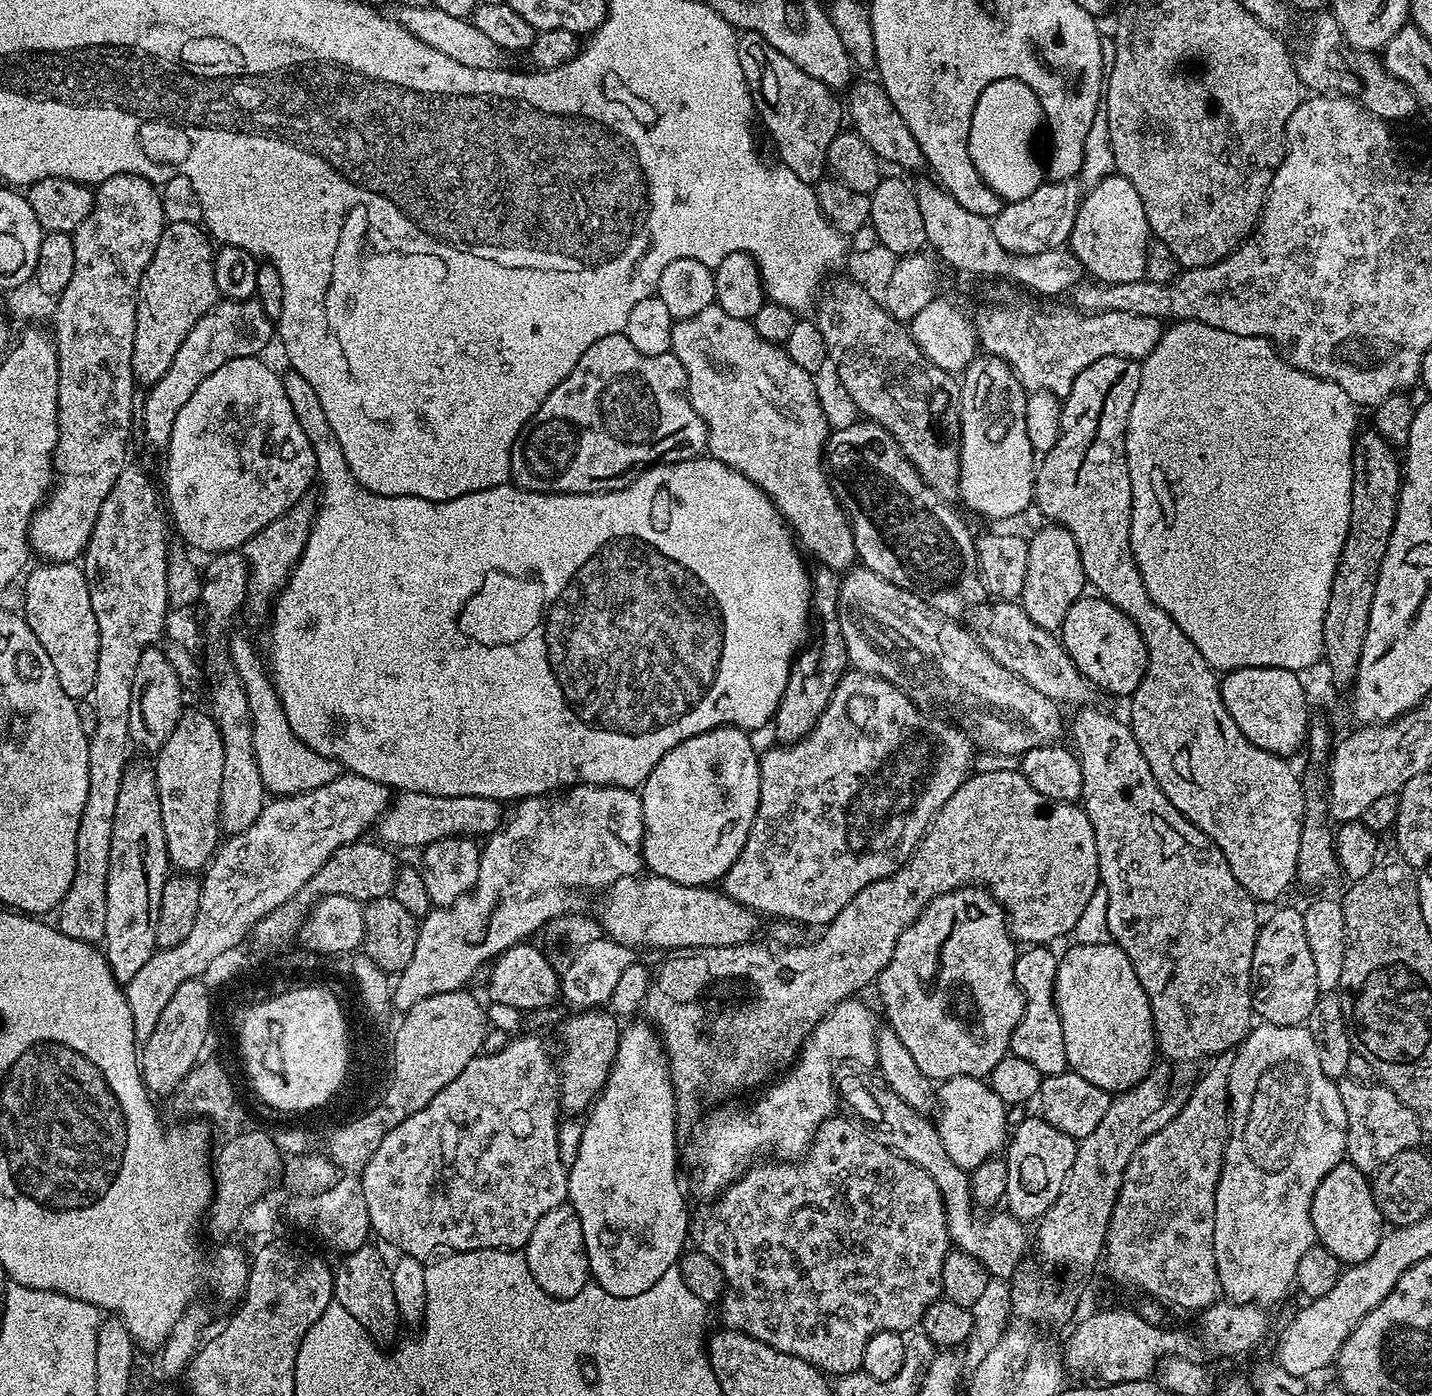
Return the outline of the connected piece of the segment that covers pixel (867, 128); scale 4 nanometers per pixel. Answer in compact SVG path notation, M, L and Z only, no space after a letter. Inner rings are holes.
M864 80L853 83L847 89L848 104L846 100L846 116L852 119L851 131L854 131L866 142L870 150L880 162L885 165L897 164L900 168L921 168L925 167L924 155L914 142L914 134L910 134L910 126L902 122L902 114L894 110L894 102L886 94L886 90L881 88L879 83Z

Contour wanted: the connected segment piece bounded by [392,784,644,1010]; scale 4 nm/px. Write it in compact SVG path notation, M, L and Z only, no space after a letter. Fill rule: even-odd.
M574 784L547 796L528 796L501 823L500 829L483 841L478 882L471 892L449 908L432 907L419 921L418 942L410 966L395 977L392 1003L407 1010L431 995L458 991L471 985L472 975L500 953L527 941L540 927L569 911L571 888L607 890L618 878L641 875L644 868L644 815L639 791L613 784Z

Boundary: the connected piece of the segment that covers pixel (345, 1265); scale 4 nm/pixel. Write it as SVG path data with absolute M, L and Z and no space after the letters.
M367 1242L360 1249L347 1253L340 1265L335 1265L332 1290L335 1303L354 1314L356 1321L377 1344L388 1346L397 1339L396 1331L402 1328L402 1321L398 1302L394 1302L394 1282L389 1261L384 1261L383 1254L372 1246Z

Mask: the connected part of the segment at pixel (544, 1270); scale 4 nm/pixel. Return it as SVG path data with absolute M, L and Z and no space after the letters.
M570 1203L560 1204L539 1220L538 1226L534 1226L534 1234L530 1234L522 1255L527 1260L530 1274L534 1274L538 1286L551 1296L569 1300L584 1288L589 1287L590 1273L582 1222Z

